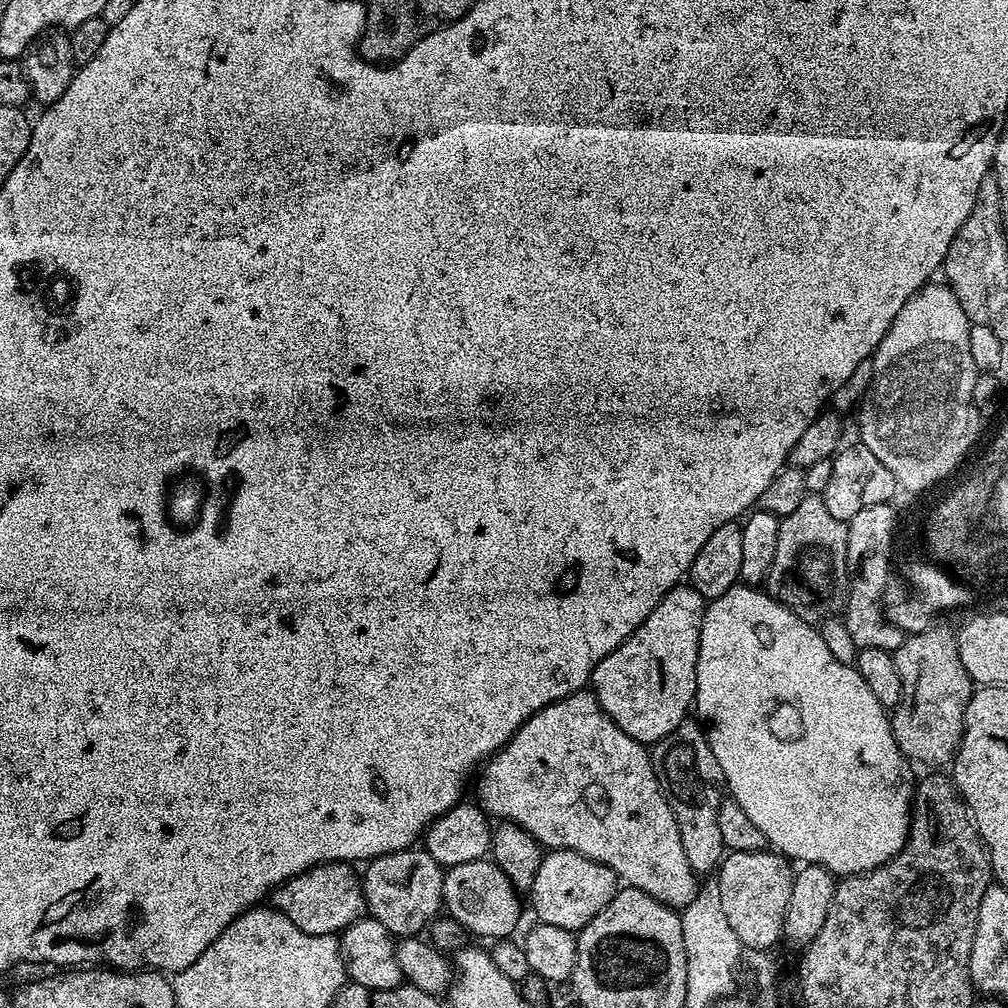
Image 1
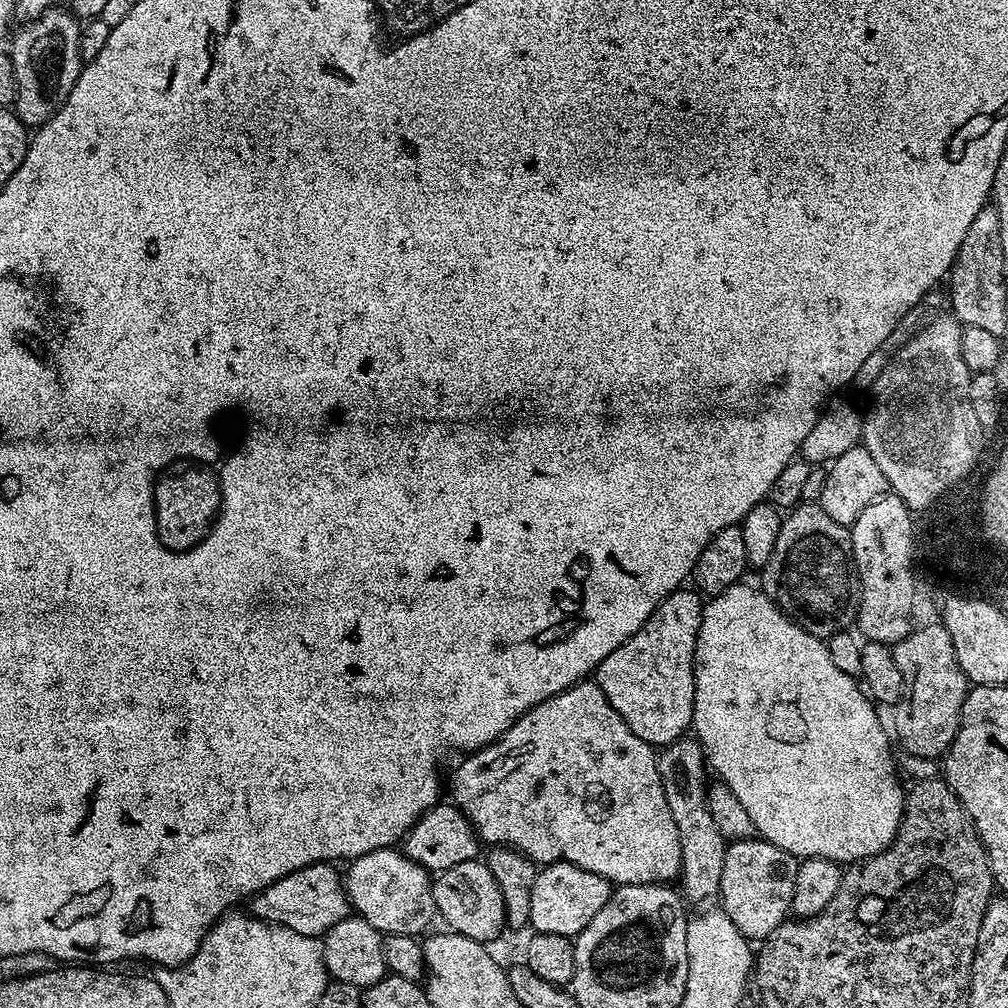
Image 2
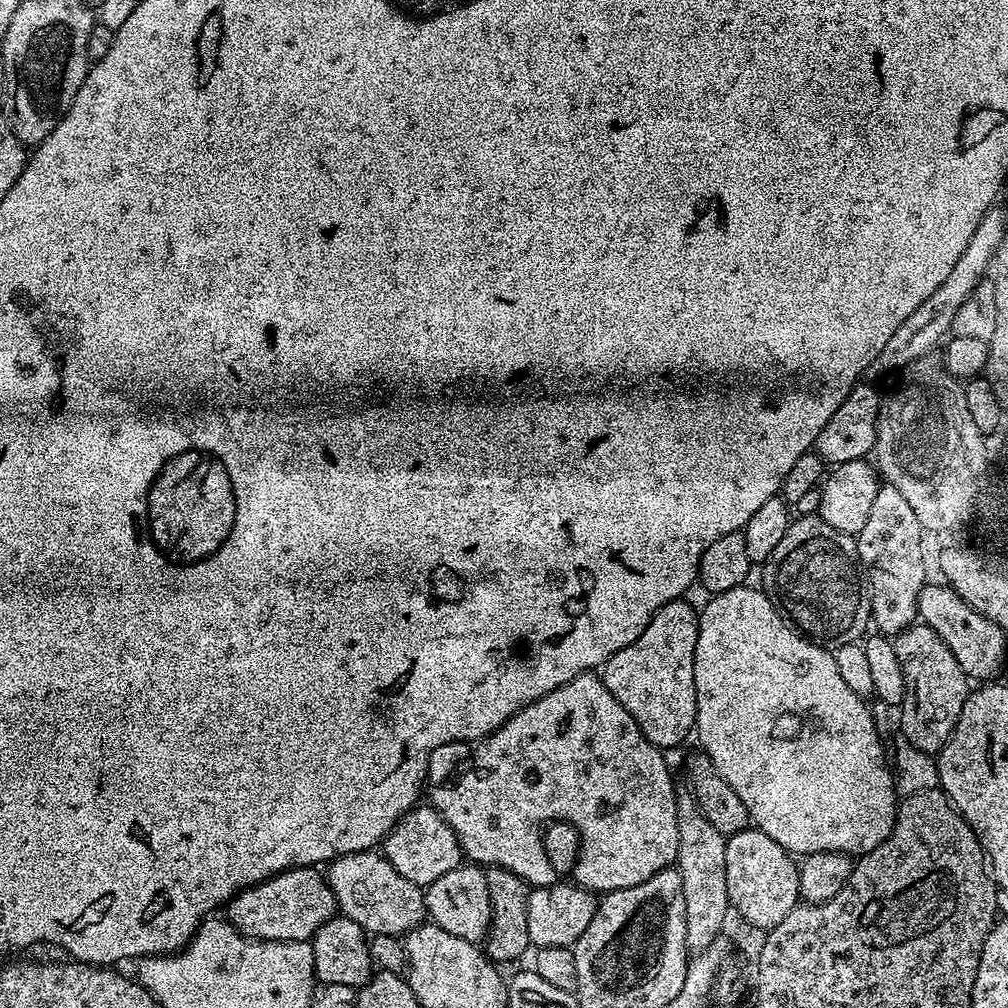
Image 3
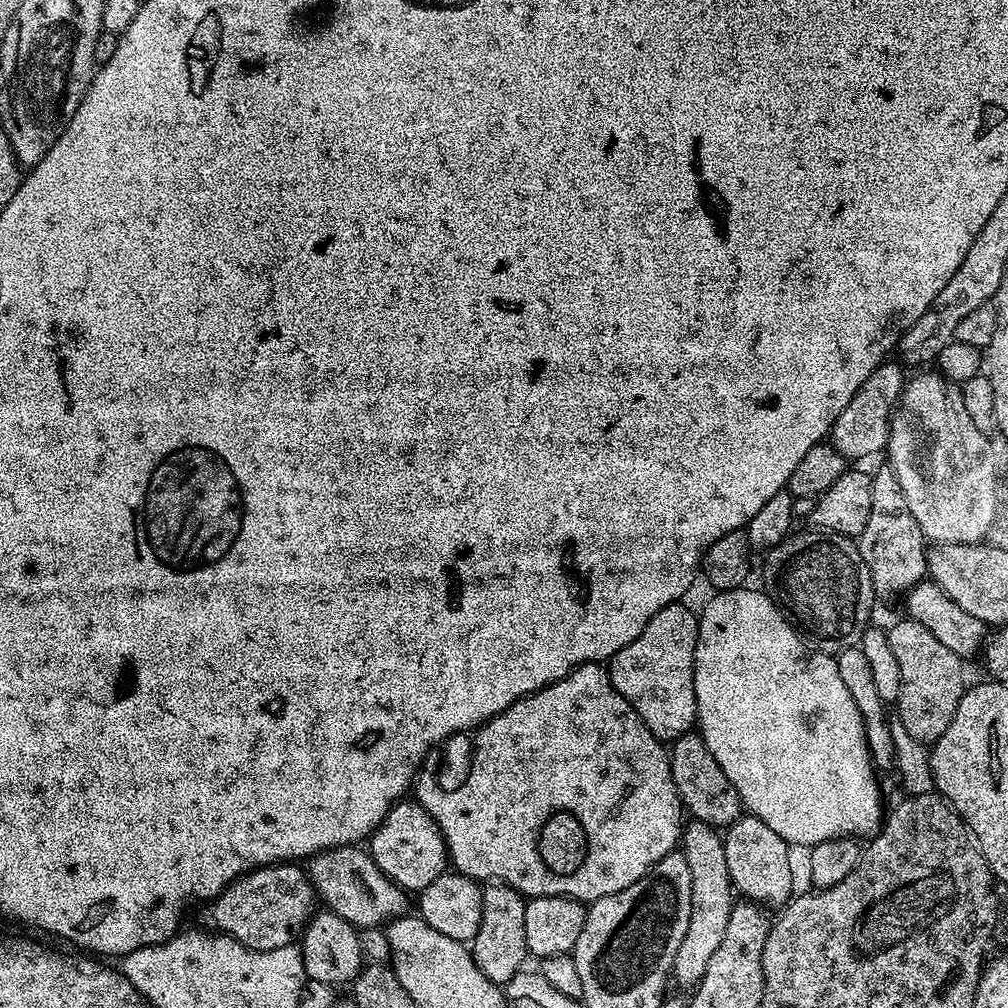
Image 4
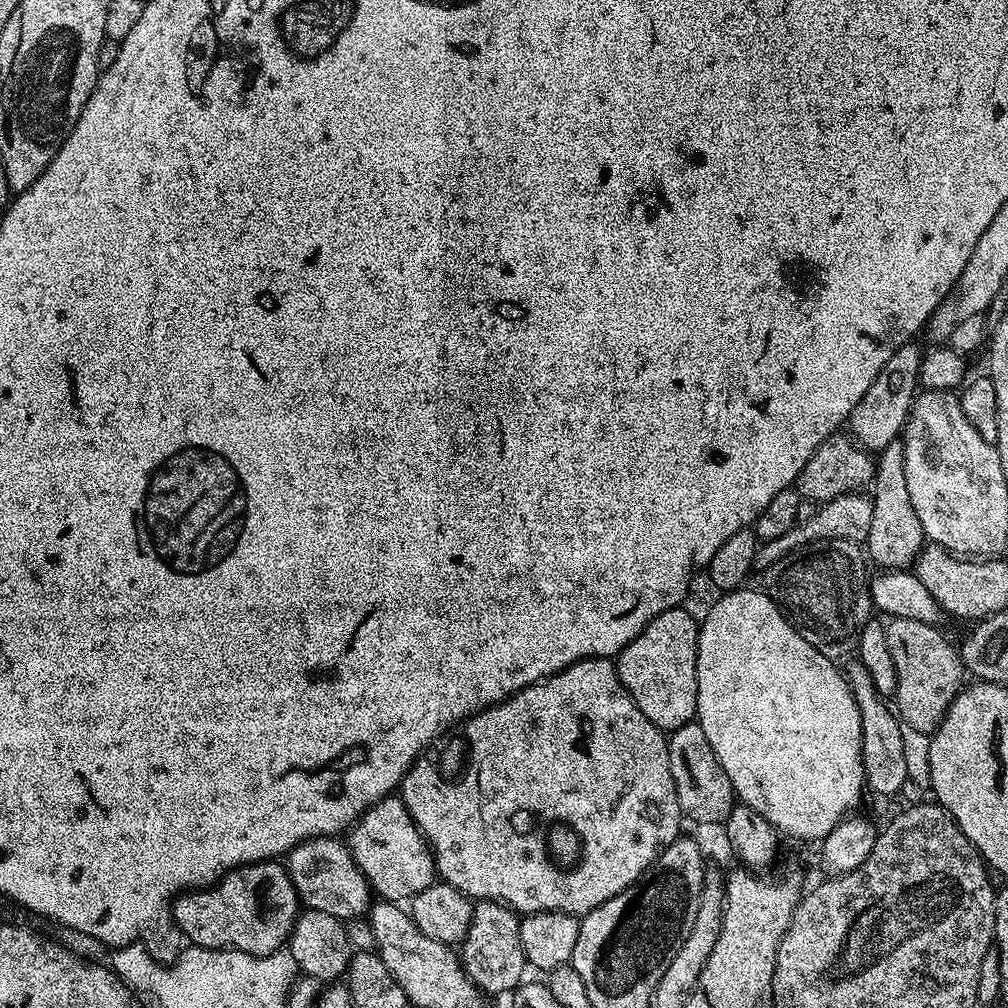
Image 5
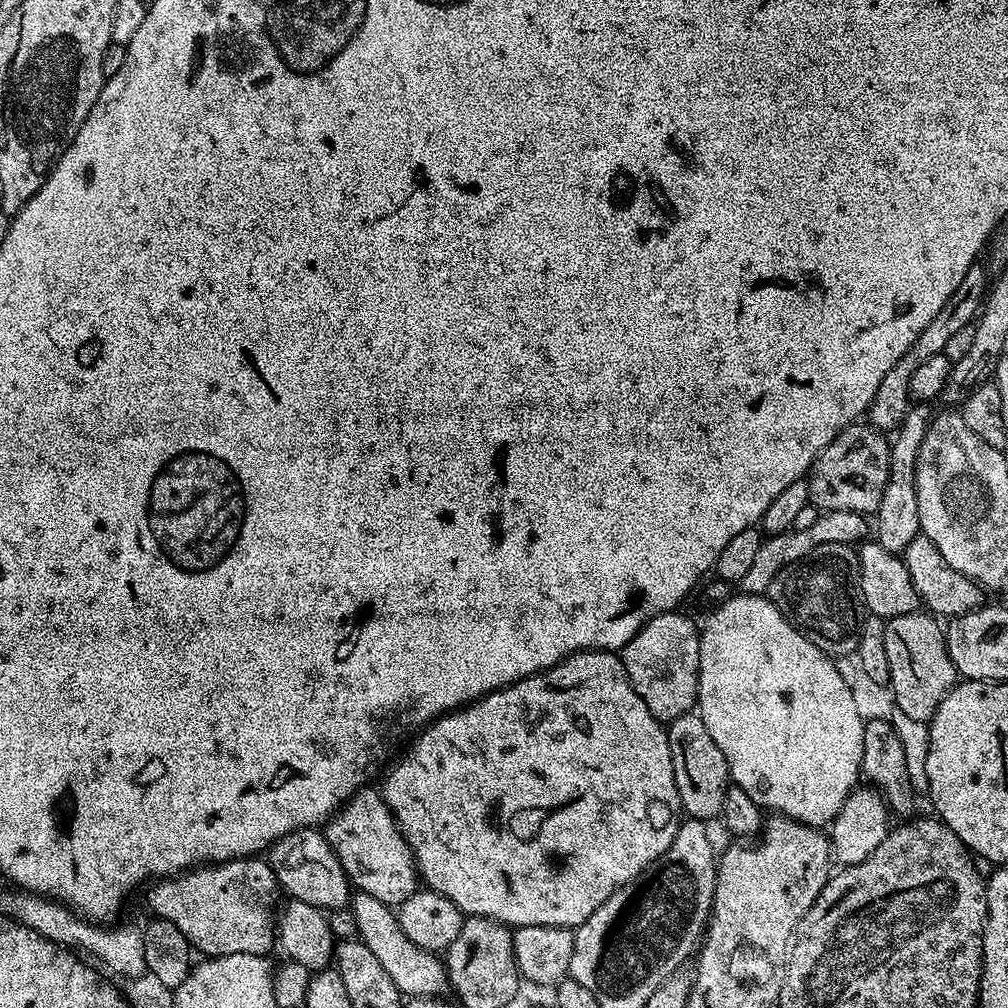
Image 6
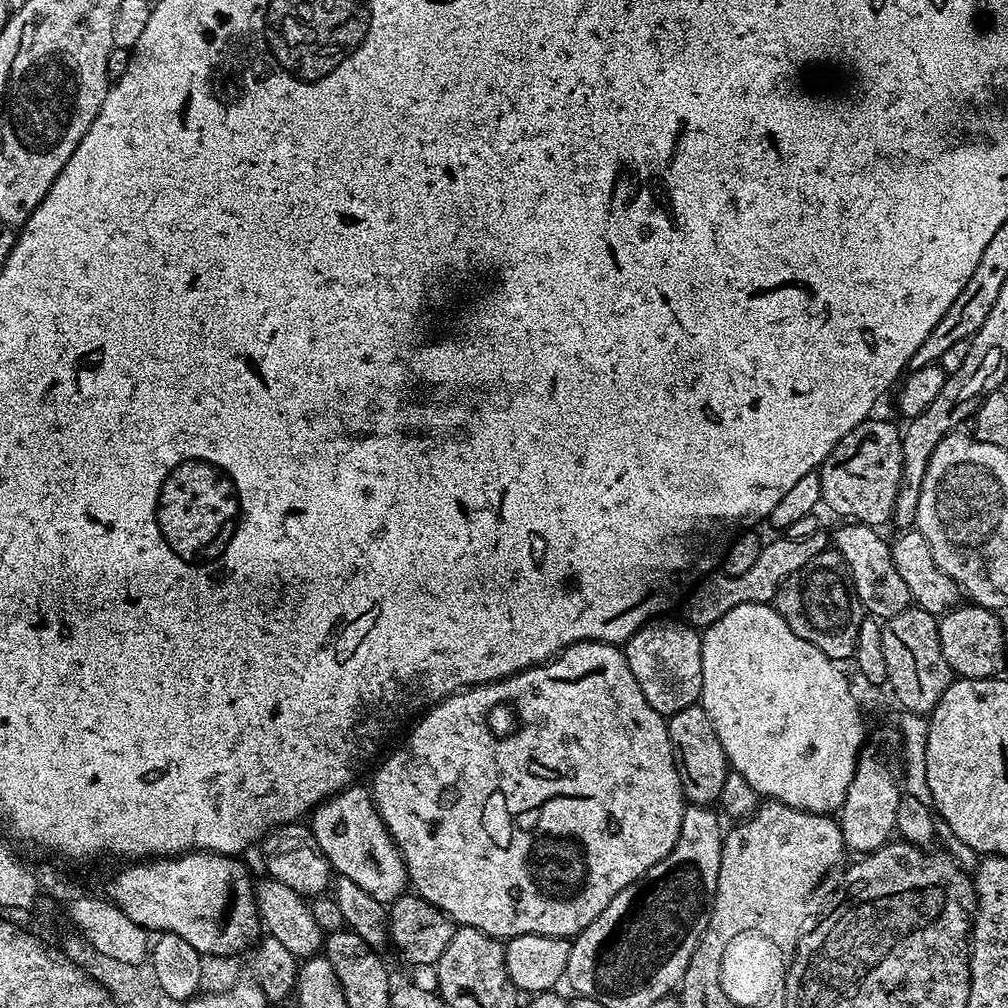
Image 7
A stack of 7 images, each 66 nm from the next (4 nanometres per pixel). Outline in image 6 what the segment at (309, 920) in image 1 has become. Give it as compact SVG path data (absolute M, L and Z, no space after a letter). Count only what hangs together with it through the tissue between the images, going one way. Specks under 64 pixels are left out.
M245 858L197 866L187 872L157 879L153 884L156 885L148 892L151 915L172 922L197 953L204 952L200 954L208 958L226 954L268 956L274 948L278 885L267 859Z

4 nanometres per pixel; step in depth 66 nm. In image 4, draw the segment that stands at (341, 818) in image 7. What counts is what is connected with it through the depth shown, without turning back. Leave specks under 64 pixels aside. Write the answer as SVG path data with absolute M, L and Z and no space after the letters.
M401 798L389 808L384 820L372 831L366 848L372 861L378 866L378 870L382 870L382 874L386 874L399 888L409 894L419 894L426 886L430 886L430 882L434 882L434 878L441 876L450 864L448 847L438 826L426 814L423 806L412 798Z

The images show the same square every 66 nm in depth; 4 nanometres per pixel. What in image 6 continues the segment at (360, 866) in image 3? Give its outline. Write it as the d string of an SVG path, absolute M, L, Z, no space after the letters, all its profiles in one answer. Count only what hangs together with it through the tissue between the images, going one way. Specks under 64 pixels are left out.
M315 827L294 830L267 849L266 859L274 870L277 885L283 891L285 888L291 899L301 900L321 910L349 907L350 881L323 831Z

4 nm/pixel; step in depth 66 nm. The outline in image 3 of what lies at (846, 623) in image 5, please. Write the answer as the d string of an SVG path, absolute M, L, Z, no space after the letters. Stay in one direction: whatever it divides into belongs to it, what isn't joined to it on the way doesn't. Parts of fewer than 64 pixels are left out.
M797 515L789 523L786 534L782 534L782 542L774 546L774 554L770 554L770 558L764 561L762 571L763 591L768 593L776 607L809 640L829 650L835 650L843 644L857 642L865 635L864 627L869 627L870 612L866 607L865 593L864 596L860 593L862 565L856 541L842 530L834 530L834 526L821 520L819 515Z

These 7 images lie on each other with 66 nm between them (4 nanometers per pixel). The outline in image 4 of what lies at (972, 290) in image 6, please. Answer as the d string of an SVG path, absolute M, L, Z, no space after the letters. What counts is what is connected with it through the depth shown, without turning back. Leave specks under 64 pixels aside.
M885 362L874 370L874 374L870 374L870 378L860 387L858 394L850 398L846 410L842 410L834 422L830 443L849 461L860 460L863 456L876 456L879 452L881 455L888 447L892 415L906 383L905 369L899 363L892 363Z

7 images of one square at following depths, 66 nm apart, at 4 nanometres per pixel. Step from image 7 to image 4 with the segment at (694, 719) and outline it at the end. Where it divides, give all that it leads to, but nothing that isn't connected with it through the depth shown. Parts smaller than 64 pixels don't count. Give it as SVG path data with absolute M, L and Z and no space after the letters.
M699 734L680 736L671 741L670 759L674 786L680 795L683 811L692 815L693 821L708 824L717 830L727 830L742 815L742 805L738 790L730 786L730 778L722 774L722 766L706 746Z

